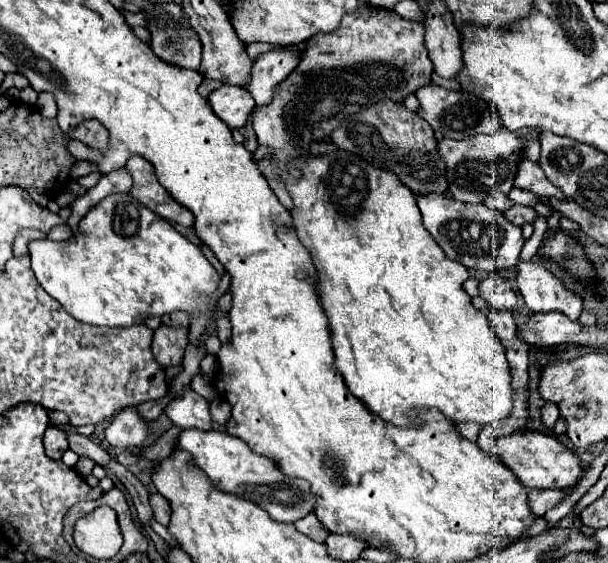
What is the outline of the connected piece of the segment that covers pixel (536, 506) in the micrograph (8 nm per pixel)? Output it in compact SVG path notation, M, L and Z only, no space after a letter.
M566 489L566 491L530 491L528 493L530 507L532 507L532 511L536 511L538 517L544 517L546 511L552 509L554 505L558 505L568 493L570 493L570 489Z

